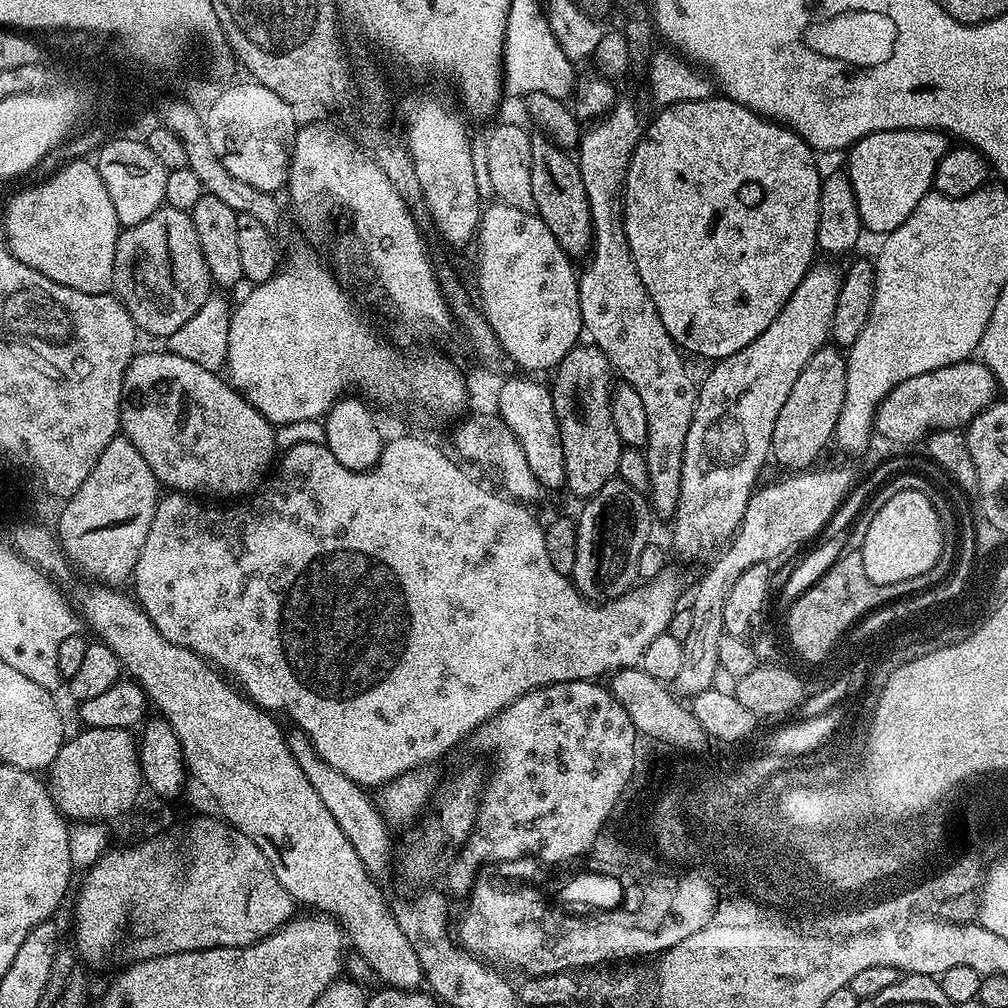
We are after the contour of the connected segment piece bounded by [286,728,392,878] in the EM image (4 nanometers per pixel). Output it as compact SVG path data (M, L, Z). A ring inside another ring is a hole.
M292 728L287 731L288 749L294 755L294 760L301 767L302 772L309 779L311 786L317 791L319 798L325 803L326 808L333 814L338 826L342 827L342 832L350 839L354 850L358 851L358 856L363 862L365 870L376 878L380 874L386 873L392 862L389 855L392 850L392 842L388 838L387 821L384 820L375 801L365 793L365 787L346 778L340 770L335 770L328 762L320 758L316 748L310 742L308 735L300 729Z

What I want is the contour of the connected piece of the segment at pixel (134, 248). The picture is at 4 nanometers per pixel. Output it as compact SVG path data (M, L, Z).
M162 206L146 222L124 228L114 250L112 288L141 333L149 332L152 336L169 338L198 314L198 310L202 309L203 304L213 295L214 283L191 215Z

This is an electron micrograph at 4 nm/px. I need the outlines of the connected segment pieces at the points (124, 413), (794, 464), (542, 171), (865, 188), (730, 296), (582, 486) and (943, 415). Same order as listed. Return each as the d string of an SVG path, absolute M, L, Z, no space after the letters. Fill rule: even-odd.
M169 350L163 352L142 352L133 355L128 364L127 372L123 378L123 390L120 402L120 425L123 435L135 446L142 458L146 459L151 470L154 471L156 480L170 490L194 494L200 492L212 492L216 496L222 496L224 500L238 498L252 491L255 491L263 481L262 476L267 472L270 464L275 463L278 451L278 434L275 427L243 395L236 391L231 383L220 378L220 374L215 371L208 371L206 368L191 362L187 358L182 358Z
M835 346L819 348L802 366L802 374L794 381L782 410L778 410L778 422L774 422L772 435L773 461L777 460L784 470L808 470L816 463L827 444L833 443L838 426L838 414L842 414L842 402L846 398L845 353Z
M544 134L532 136L532 161L530 162L530 186L534 186L535 213L550 226L550 234L558 238L558 246L570 258L583 257L592 246L592 219L590 218L590 202L586 198L586 186L582 186L582 174L576 164L573 153L561 148L555 141Z
M903 128L872 132L847 149L846 171L854 186L861 225L867 231L869 228L872 232L887 234L910 218L914 206L933 191L932 179L938 162L942 162L949 147L949 137L935 128ZM908 188L912 188L912 200L892 200L892 196L900 196L900 192L908 192Z
M709 98L707 100L684 100L680 104L669 104L656 116L652 125L643 129L632 152L632 161L624 179L624 233L638 270L642 286L650 294L656 307L662 326L676 343L676 347L685 353L705 356L708 362L724 360L730 354L738 354L742 346L750 346L774 318L786 306L790 294L798 290L798 282L812 267L818 256L816 235L818 234L818 198L822 171L816 165L817 153L803 140L795 130L769 117L759 116L754 110L742 106L727 98Z
M577 346L562 358L562 362L554 369L556 377L550 380L552 401L556 411L556 421L560 427L562 438L562 454L564 455L564 484L576 496L587 498L594 495L606 482L610 482L619 470L619 456L625 450L618 438L616 423L612 417L612 390L614 387L614 369L602 350L595 346Z
M979 359L960 360L926 374L918 374L902 382L876 407L874 428L888 440L906 444L910 440L923 441L930 430L963 429L979 412L989 408L997 399L994 374Z

